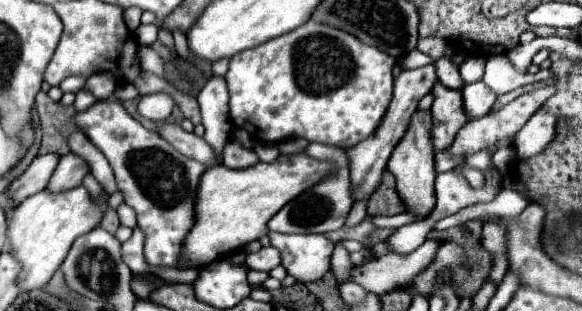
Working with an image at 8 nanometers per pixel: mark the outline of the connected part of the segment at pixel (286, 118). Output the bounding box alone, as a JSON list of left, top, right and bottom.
[226,19,394,151]

